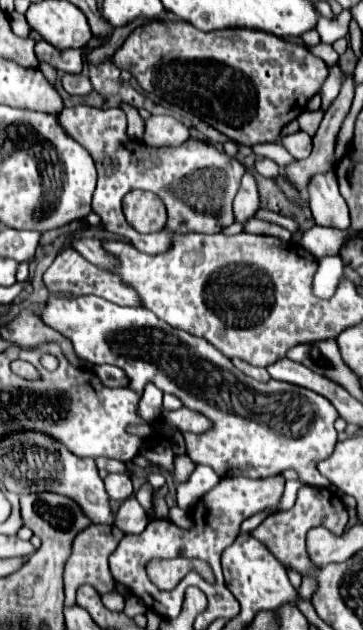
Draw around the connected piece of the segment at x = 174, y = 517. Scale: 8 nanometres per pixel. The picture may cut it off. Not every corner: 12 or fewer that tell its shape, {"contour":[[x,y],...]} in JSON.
{"contour":[[170,508],[170,520],[190,530],[192,520],[184,510]]}

